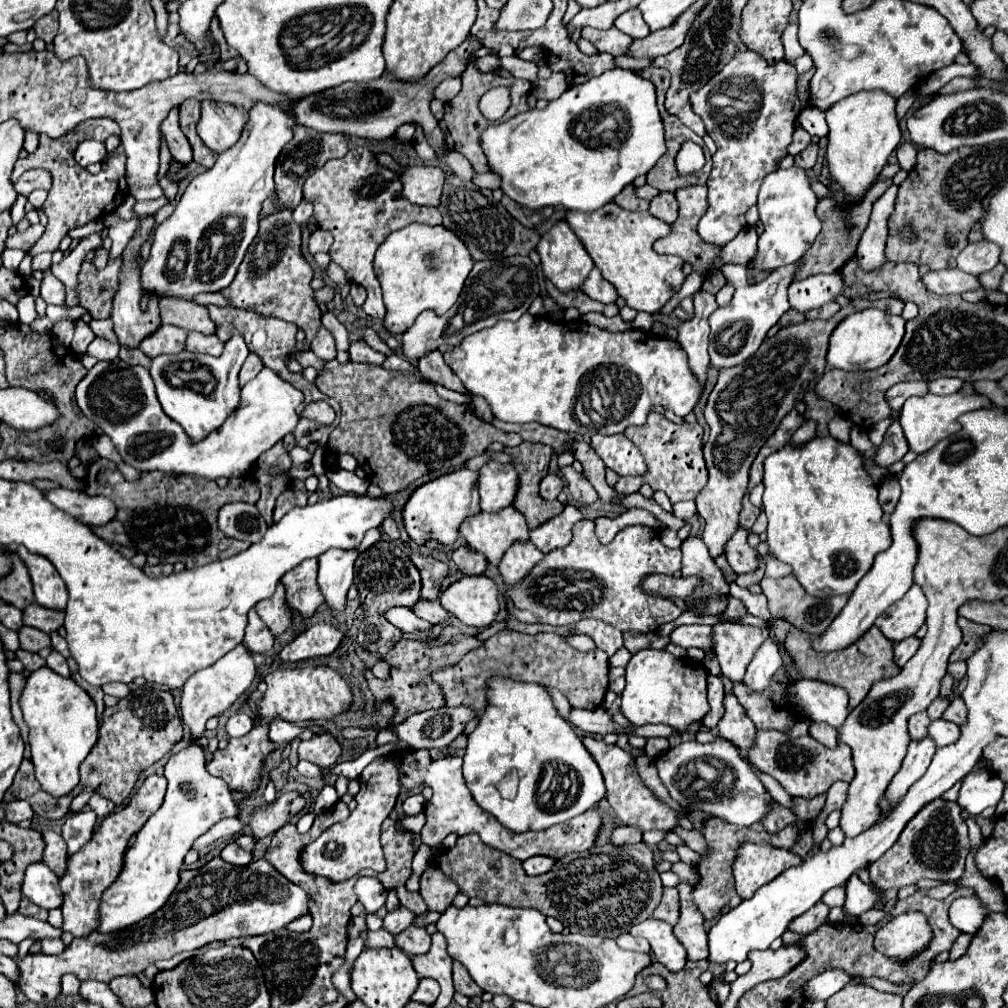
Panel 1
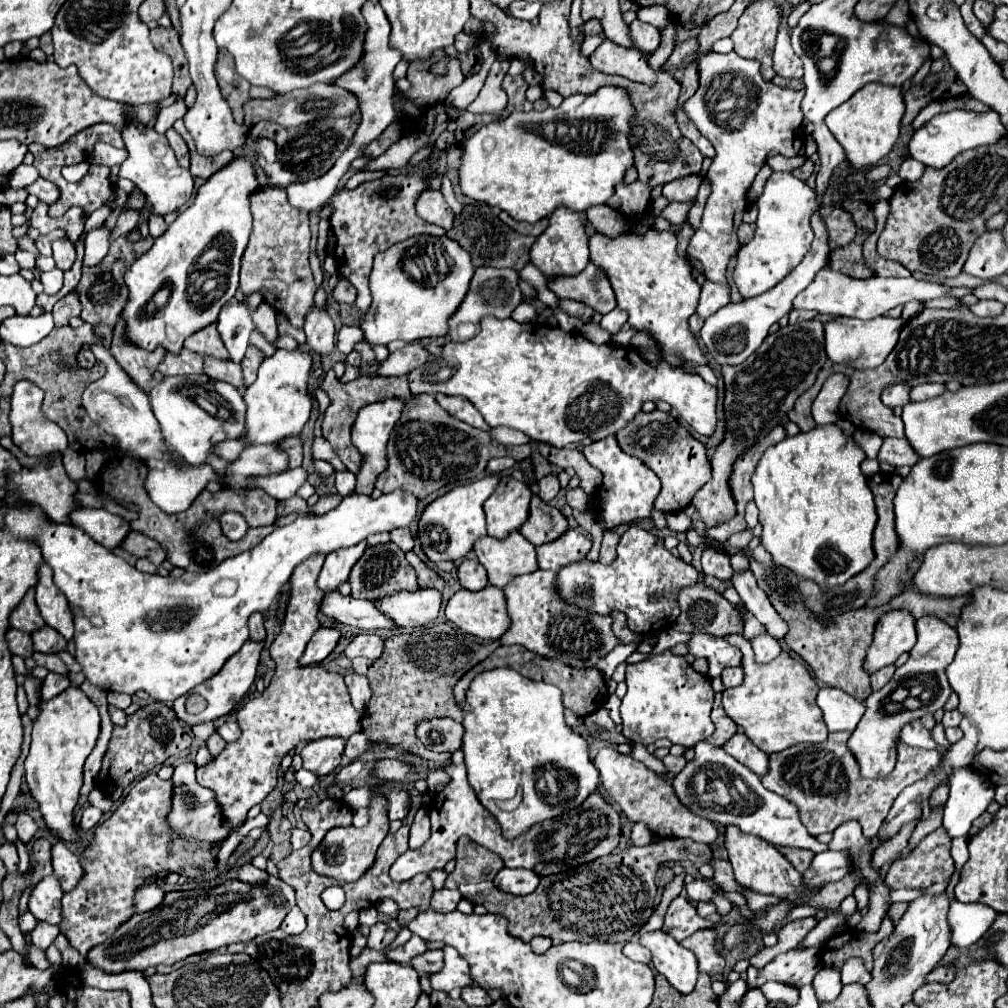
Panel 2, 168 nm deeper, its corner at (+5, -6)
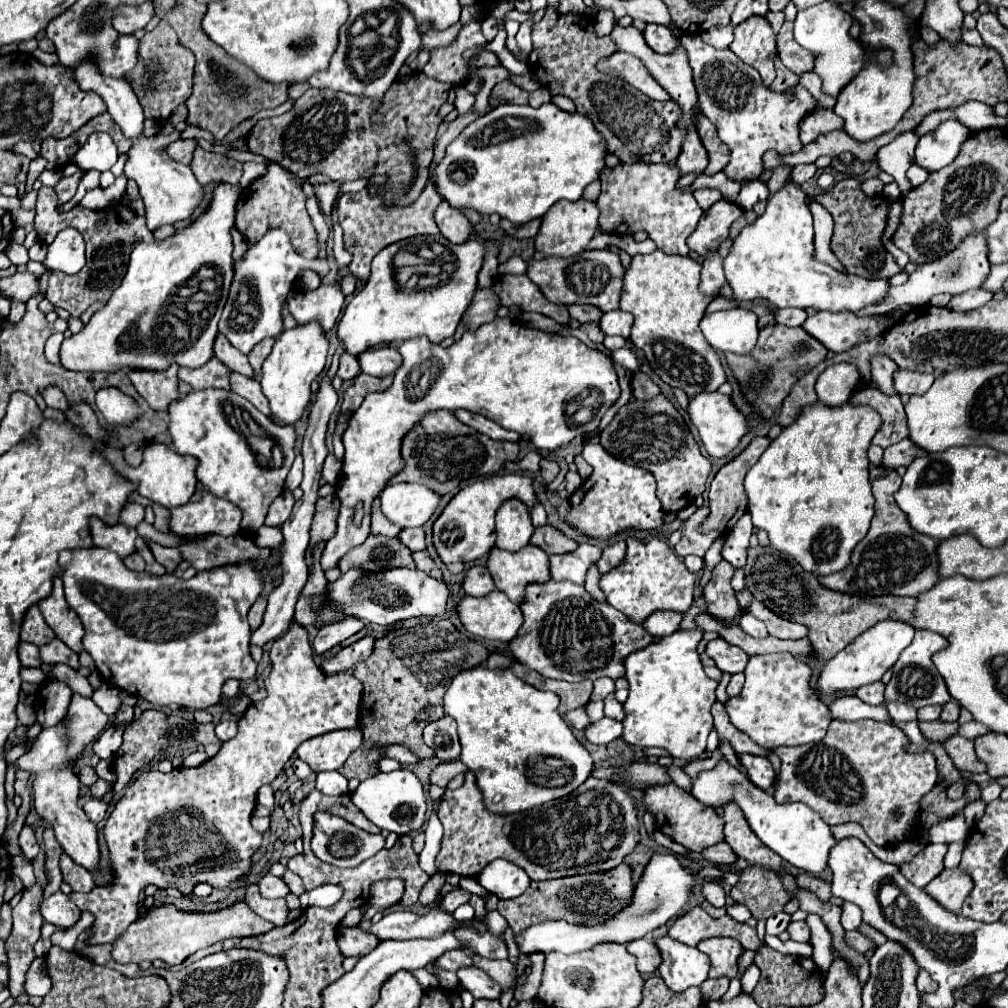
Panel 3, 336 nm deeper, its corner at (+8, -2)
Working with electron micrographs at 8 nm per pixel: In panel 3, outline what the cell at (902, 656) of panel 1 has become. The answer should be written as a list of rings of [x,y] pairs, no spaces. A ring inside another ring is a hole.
[[[875,682],[875,684],[867,684],[867,686],[859,688],[857,698],[871,704],[871,706],[879,706],[879,704],[883,704],[883,692],[885,692],[885,684]]]

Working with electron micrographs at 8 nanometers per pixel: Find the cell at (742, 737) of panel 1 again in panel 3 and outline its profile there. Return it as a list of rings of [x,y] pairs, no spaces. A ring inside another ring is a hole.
[[[741,754],[741,764],[747,768],[749,772],[749,780],[757,786],[761,786],[761,790],[769,790],[775,784],[775,770],[771,766],[771,762],[767,758],[761,756],[751,756],[751,754]]]

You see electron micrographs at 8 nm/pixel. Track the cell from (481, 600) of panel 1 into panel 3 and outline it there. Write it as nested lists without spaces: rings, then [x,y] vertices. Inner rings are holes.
[[[493,590],[481,598],[465,596],[457,604],[457,610],[465,628],[485,640],[511,642],[523,624],[521,608],[505,598],[501,590]]]

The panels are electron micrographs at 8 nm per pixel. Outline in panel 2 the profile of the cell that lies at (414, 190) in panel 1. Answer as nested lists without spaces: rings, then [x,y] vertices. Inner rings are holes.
[[[432,188],[424,190],[424,194],[420,194],[420,198],[416,200],[416,214],[420,218],[424,218],[426,222],[430,222],[430,224],[442,226],[444,230],[452,228],[454,212],[446,204],[440,190],[432,190]]]

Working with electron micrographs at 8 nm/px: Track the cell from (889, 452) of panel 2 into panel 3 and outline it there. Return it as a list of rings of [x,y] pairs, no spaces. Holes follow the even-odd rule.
[[[909,438],[885,448],[885,456],[883,456],[883,466],[887,468],[899,468],[899,466],[909,466],[917,456],[925,456],[927,452],[921,450],[919,446],[915,446]]]

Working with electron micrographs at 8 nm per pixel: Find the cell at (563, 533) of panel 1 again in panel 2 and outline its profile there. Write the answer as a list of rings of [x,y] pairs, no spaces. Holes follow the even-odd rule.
[[[578,528],[566,530],[556,542],[546,542],[544,546],[536,546],[538,566],[544,570],[560,570],[562,566],[578,560],[590,550],[592,542]]]

